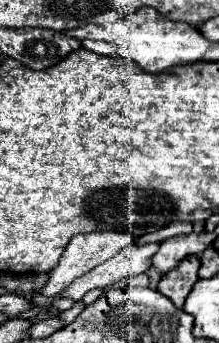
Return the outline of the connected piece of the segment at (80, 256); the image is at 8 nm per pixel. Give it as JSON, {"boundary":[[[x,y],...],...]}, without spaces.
{"boundary":[[[86,233],[74,235],[66,245],[60,263],[50,271],[50,281],[42,289],[42,295],[62,293],[74,279],[92,271],[96,265],[104,263],[116,255],[122,247],[134,241],[130,233]]]}

